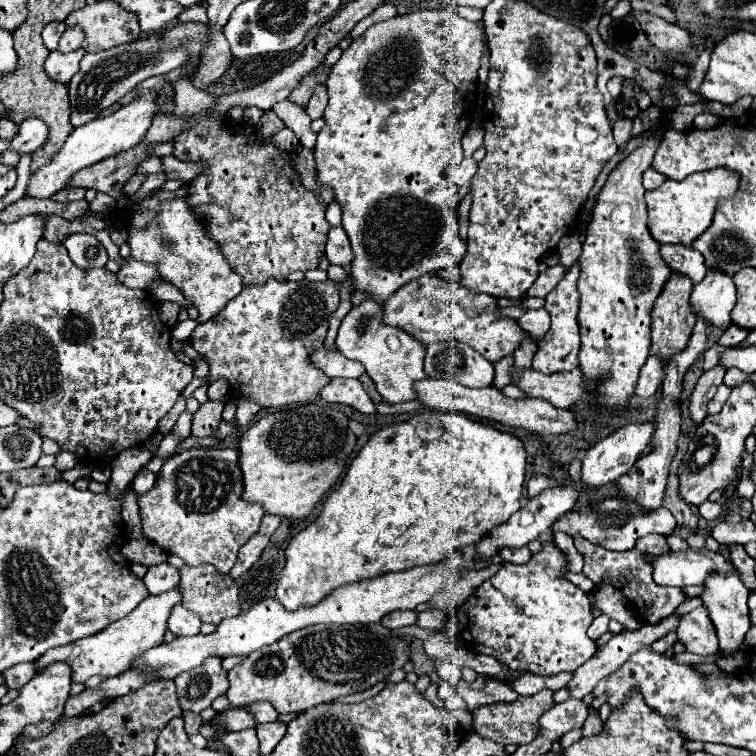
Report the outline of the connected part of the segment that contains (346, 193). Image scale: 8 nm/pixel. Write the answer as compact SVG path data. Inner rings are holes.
M423 9L423 11L413 11L407 15L395 15L389 21L371 25L361 37L357 37L341 55L341 59L331 67L329 79L327 79L327 93L329 93L329 105L325 109L325 127L317 135L317 145L313 149L315 159L317 159L317 171L319 171L319 181L323 185L331 185L335 189L335 199L343 207L343 229L349 235L353 255L355 259L351 261L349 277L353 283L355 291L369 293L371 299L377 303L385 303L399 287L407 285L409 281L435 273L439 269L447 269L453 265L459 265L461 259L465 257L465 241L459 237L459 193L453 187L447 169L461 163L463 159L463 149L461 149L461 137L465 135L471 115L469 107L475 105L475 91L477 91L477 71L481 67L481 57L485 51L485 39L483 31L477 27L477 23L471 23L457 15L453 9Z

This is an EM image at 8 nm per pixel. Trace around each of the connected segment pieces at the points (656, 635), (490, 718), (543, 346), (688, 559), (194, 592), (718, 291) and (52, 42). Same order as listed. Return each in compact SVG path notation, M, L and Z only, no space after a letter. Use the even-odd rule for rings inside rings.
M671 615L671 617L663 619L659 625L643 625L643 627L637 629L637 631L621 631L621 633L615 635L611 641L607 641L603 647L599 647L597 653L595 653L595 657L591 657L589 661L585 661L585 665L581 665L581 667L573 673L571 681L567 683L569 697L571 697L571 699L583 699L585 695L589 695L589 693L595 689L595 685L599 683L599 679L611 675L615 669L619 669L619 665L623 665L623 661L627 661L627 657L629 657L631 653L635 653L635 649L641 649L641 645L651 645L651 643L655 643L657 639L661 639L663 635L667 635L669 631L677 629L677 625L679 625L679 619Z
M543 689L531 697L519 697L513 703L499 703L499 705L491 705L491 707L479 707L473 711L473 727L481 737L493 739L495 743L501 745L523 745L523 743L531 743L537 729L539 729L539 717L553 707L551 701L553 691Z
M575 263L563 281L545 297L545 309L551 315L551 329L547 335L539 341L539 349L533 357L533 369L545 375L559 373L559 371L571 371L579 367L579 323L577 323L577 311L579 311L579 291L577 291L577 279L579 279L579 263Z
M683 549L683 551L667 551L659 557L651 559L653 565L653 581L657 585L701 585L703 577L711 573L711 569L731 569L735 567L727 563L719 553L707 549Z
M185 565L179 569L181 575L181 593L183 593L183 607L195 611L201 621L205 623L215 623L219 625L219 621L223 621L225 617L235 617L241 613L239 607L239 591L235 581L229 575L219 573L213 565Z
M707 273L705 279L693 287L691 309L711 327L727 329L731 325L731 309L735 307L735 285L725 273Z
M51 23L51 25L47 25L45 29L43 29L43 45L49 49L49 51L55 51L57 49L57 43L59 43L59 39L61 39L61 35L63 35L63 31L65 31L65 23Z

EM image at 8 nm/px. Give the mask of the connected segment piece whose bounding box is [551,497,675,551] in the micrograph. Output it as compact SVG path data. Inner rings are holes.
M607 497L605 501L599 501L593 505L593 511L569 511L563 517L559 517L553 525L551 531L563 531L569 537L583 537L593 545L611 549L611 551L631 551L637 543L639 537L649 535L649 533L659 533L659 535L669 535L675 531L675 517L667 513L667 509L659 507L653 511L643 511L635 501L619 499L619 497Z

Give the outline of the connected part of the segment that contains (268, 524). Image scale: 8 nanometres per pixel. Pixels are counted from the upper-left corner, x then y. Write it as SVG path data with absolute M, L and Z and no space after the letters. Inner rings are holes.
M267 513L267 515L263 517L263 523L261 523L261 529L259 529L259 533L267 533L267 535L273 535L273 533L277 531L277 527L279 527L279 525L281 525L281 517Z

